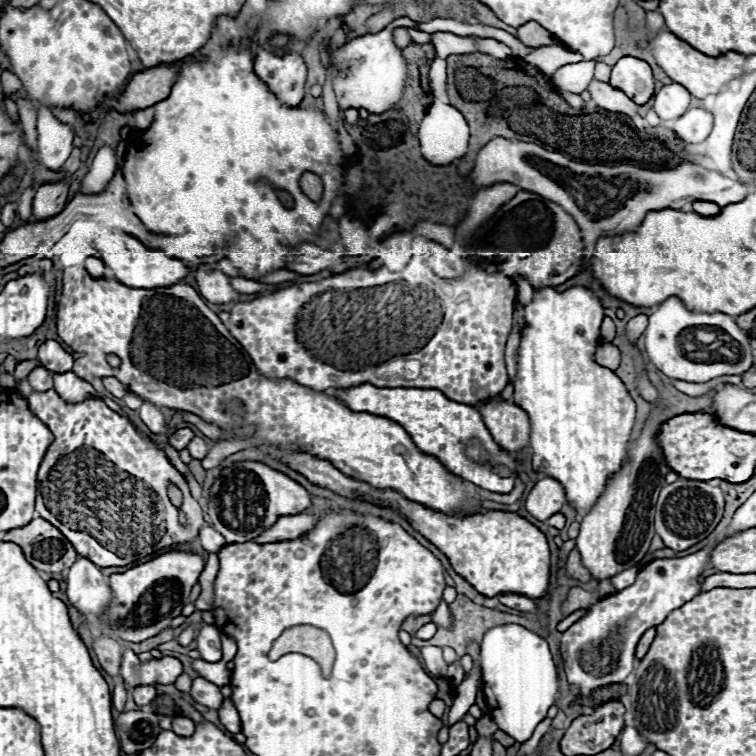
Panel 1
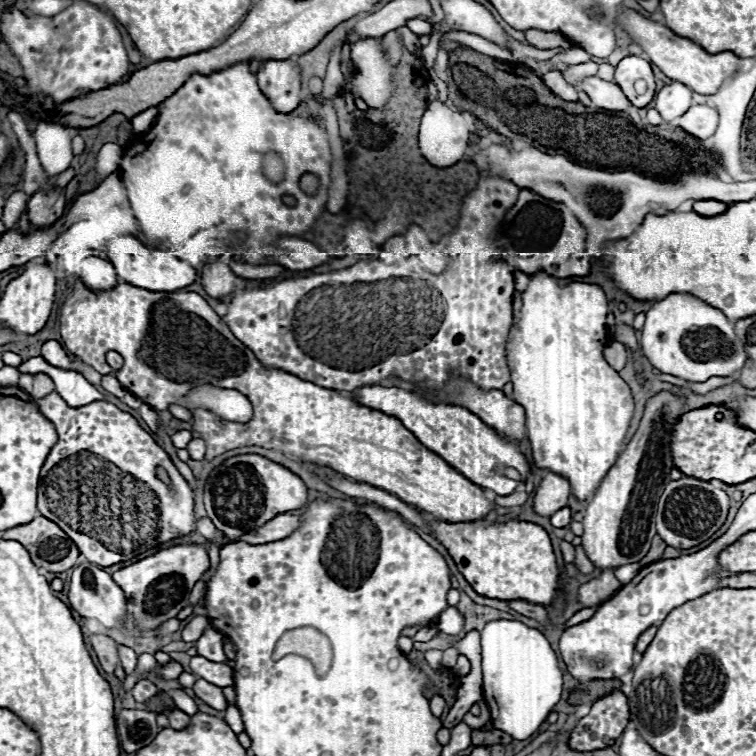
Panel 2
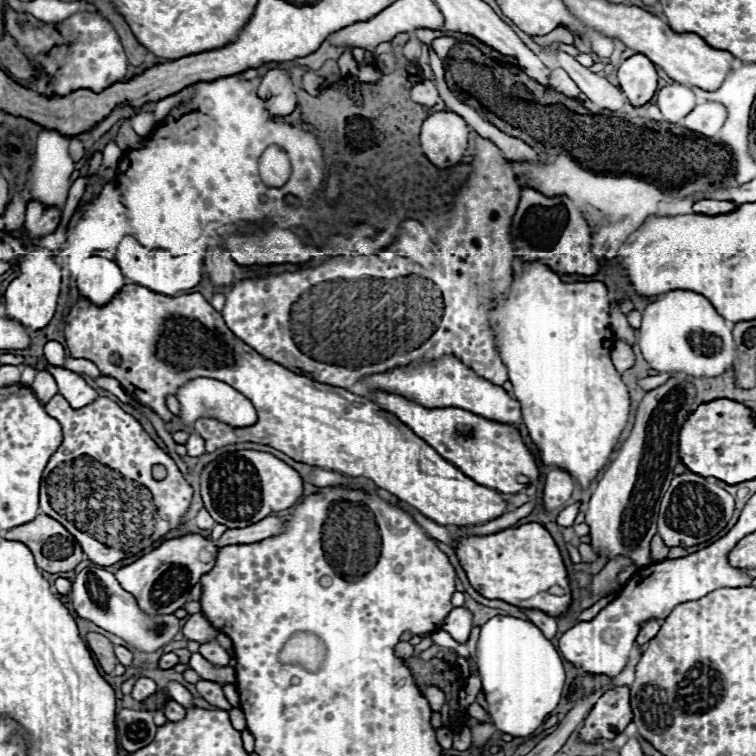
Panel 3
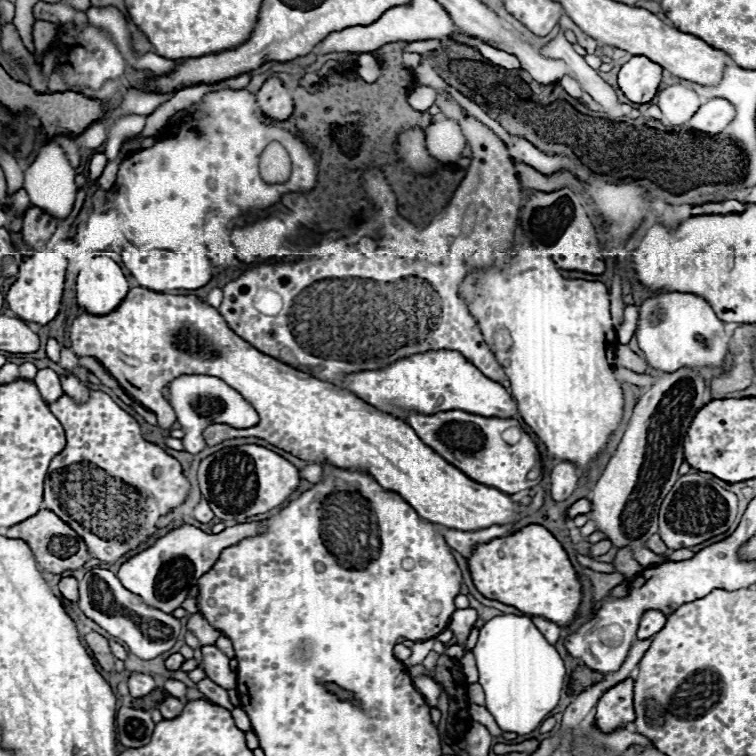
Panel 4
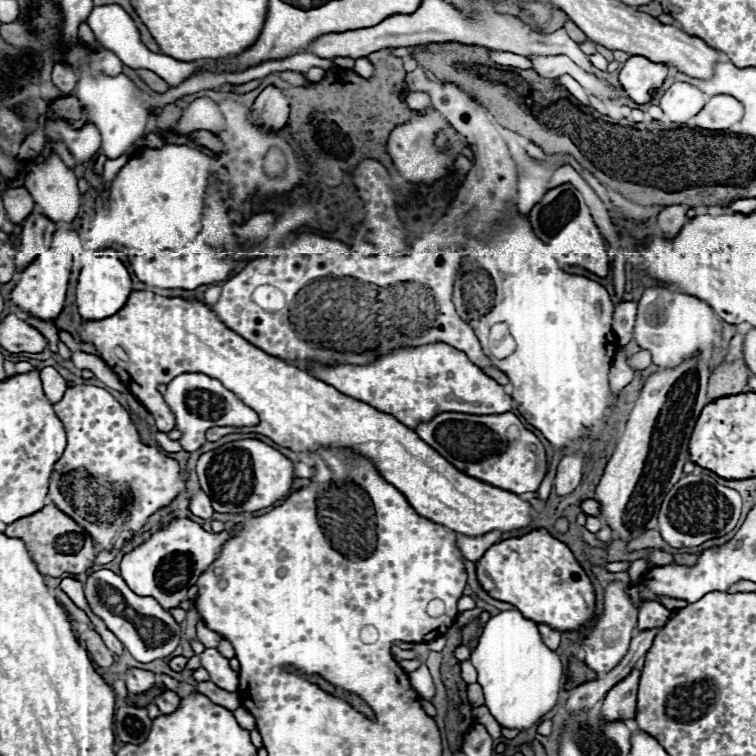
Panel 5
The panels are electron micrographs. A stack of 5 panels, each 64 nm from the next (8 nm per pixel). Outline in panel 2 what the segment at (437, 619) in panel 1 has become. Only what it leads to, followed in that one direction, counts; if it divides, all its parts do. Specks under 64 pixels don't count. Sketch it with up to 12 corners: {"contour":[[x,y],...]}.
{"contour":[[458,610],[438,616],[438,630],[458,636],[464,630],[464,616]]}

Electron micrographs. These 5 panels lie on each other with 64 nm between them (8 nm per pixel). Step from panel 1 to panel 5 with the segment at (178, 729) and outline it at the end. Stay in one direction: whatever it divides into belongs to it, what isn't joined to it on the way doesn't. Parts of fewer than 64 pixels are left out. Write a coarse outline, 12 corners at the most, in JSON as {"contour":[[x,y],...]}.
{"contour":[[164,690],[154,704],[162,714],[178,708],[180,696],[172,690]]}

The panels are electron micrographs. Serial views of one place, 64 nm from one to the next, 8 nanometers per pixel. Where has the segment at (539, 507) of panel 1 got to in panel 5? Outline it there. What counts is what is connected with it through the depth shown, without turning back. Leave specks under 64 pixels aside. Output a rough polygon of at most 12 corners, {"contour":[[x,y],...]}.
{"contour":[[586,452],[564,454],[554,488],[570,494],[580,484]]}

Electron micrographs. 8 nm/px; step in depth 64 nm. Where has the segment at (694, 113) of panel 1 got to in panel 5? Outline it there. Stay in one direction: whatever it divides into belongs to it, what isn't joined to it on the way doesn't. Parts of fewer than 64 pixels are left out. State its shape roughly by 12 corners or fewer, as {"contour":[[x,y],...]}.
{"contour":[[718,94],[694,118],[706,130],[728,130],[744,116],[744,104]]}

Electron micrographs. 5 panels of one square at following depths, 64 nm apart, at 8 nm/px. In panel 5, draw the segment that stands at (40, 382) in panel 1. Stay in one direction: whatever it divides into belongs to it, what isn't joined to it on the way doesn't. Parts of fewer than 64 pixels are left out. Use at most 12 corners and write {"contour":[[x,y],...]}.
{"contour":[[54,368],[40,370],[46,398],[60,402],[68,382]]}

